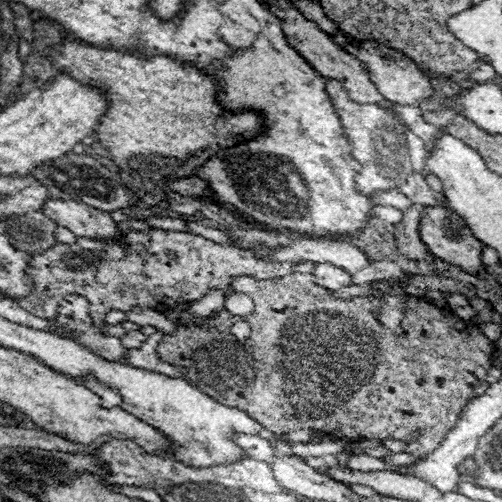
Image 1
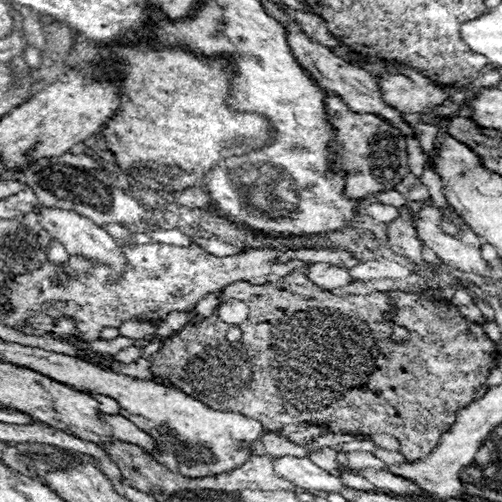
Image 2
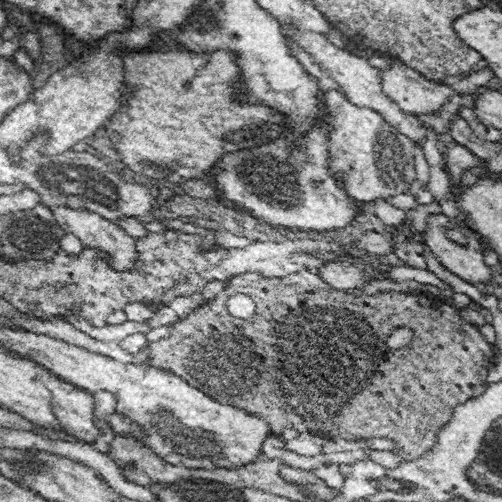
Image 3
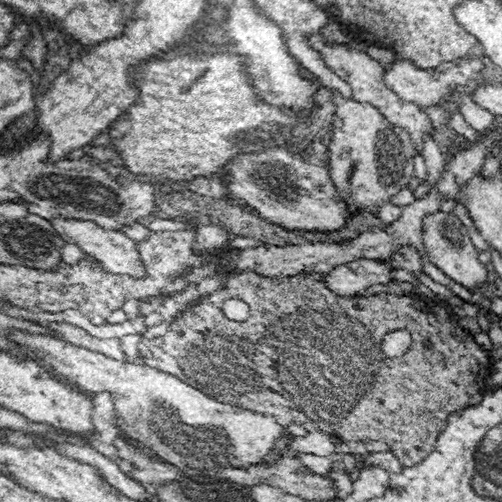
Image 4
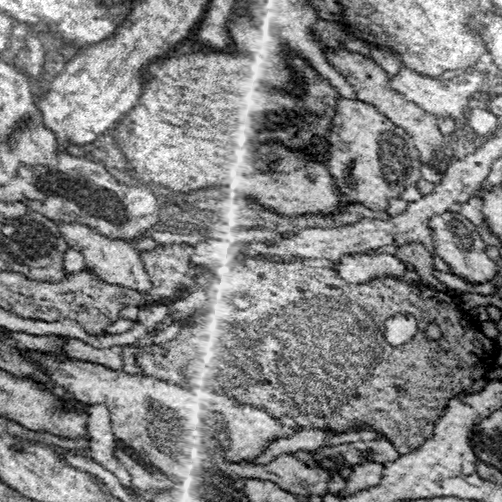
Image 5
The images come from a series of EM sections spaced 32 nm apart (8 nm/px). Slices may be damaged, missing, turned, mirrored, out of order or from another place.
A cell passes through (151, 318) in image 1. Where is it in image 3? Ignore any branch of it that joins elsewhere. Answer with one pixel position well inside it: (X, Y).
(137, 312)

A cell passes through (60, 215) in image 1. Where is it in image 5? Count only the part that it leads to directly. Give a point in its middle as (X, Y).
(115, 262)

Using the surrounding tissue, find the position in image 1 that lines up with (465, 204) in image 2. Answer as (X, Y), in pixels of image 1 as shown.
(470, 210)

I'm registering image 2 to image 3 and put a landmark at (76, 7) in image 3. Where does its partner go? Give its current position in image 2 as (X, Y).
(85, 7)

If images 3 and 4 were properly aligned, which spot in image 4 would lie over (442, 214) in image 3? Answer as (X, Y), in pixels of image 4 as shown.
(436, 208)

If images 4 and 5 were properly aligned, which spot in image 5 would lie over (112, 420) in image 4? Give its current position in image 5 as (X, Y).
(109, 428)

